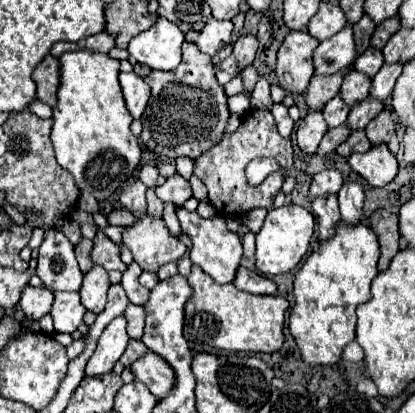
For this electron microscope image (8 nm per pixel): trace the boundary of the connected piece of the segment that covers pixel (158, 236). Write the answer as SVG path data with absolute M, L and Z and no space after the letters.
M146 212L144 214L134 214L136 222L132 226L126 226L122 232L122 244L132 252L134 262L148 272L156 272L162 264L166 262L176 262L188 248L168 232L166 222L162 218L152 218Z

